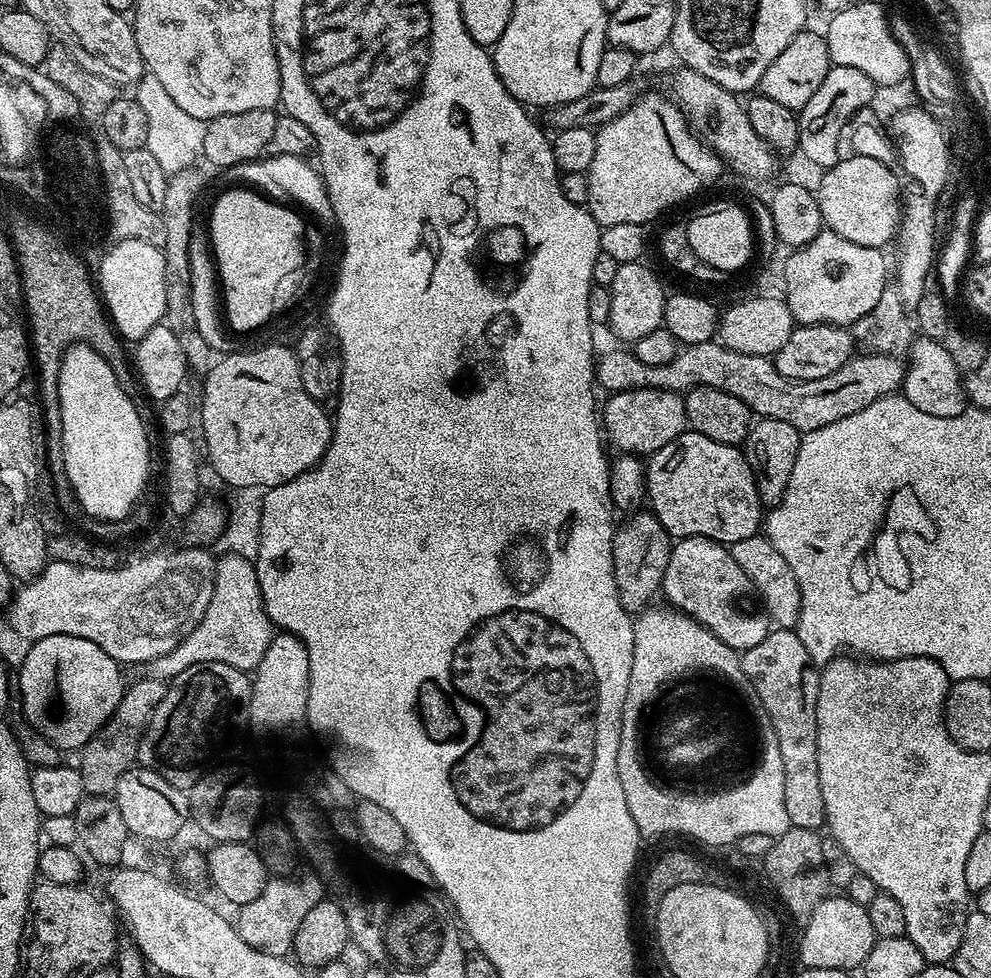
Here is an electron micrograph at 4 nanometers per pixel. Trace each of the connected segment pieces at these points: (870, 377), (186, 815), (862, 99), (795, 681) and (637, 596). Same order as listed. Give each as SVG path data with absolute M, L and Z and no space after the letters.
M707 340L701 344L681 347L676 357L666 366L646 366L638 362L635 351L608 352L594 364L594 380L605 388L605 393L629 392L639 388L661 388L667 392L687 394L691 388L714 386L726 390L734 398L742 398L748 409L766 420L790 422L801 434L813 432L838 418L850 418L858 410L866 410L870 402L893 395L904 383L906 364L896 354L856 354L834 374L813 380L787 380L778 374L775 363L767 356L742 354L722 343Z
M133 766L118 778L114 799L129 833L145 842L172 840L190 820L190 796L185 789L175 788L166 778L143 766Z
M841 64L829 67L826 78L822 78L822 86L814 90L810 102L799 109L800 147L799 155L804 155L812 164L817 164L820 170L827 170L841 159L838 142L842 134L842 126L846 126L871 100L877 95L877 85L872 83L862 70L854 70L854 66Z
M790 628L769 631L758 646L741 655L741 666L773 723L786 786L786 818L793 828L825 827L822 782L818 778L818 694L820 672L806 646Z
M644 511L637 513L636 519L628 521L612 535L612 576L619 601L630 614L645 611L655 592L657 595L663 583L664 570L669 564L672 545L671 537L658 522L655 513Z

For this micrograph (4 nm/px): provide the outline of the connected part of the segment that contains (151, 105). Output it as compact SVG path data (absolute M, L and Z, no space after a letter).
M151 74L145 75L144 79L134 88L134 99L142 110L146 110L146 122L150 125L147 148L154 158L158 158L158 163L162 165L162 170L169 174L185 172L196 159L203 155L203 139L206 136L206 128L202 126L202 121L194 118L194 114L186 114L174 98L154 78Z

